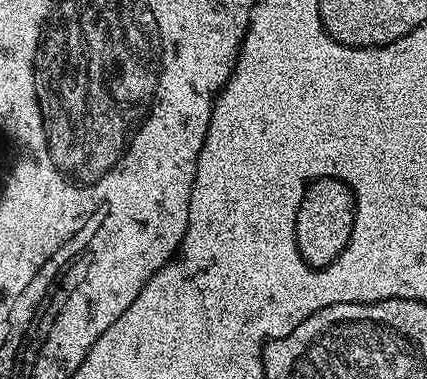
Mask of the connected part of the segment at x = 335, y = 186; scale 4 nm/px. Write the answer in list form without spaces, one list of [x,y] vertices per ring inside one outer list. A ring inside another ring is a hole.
[[[323,176],[312,180],[303,191],[297,210],[295,237],[299,253],[311,268],[324,268],[336,263],[345,246],[351,242],[351,231],[355,221],[355,195],[348,184]]]

